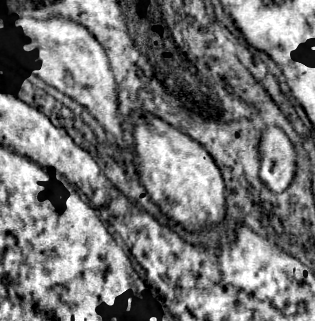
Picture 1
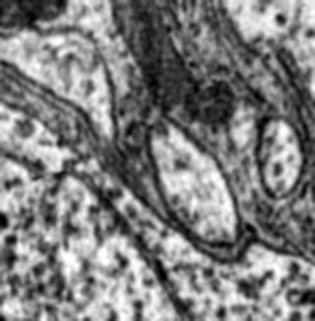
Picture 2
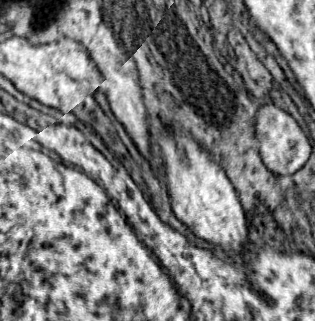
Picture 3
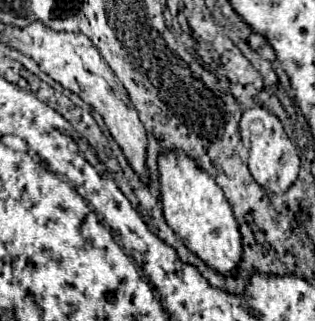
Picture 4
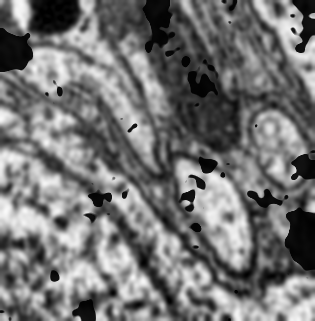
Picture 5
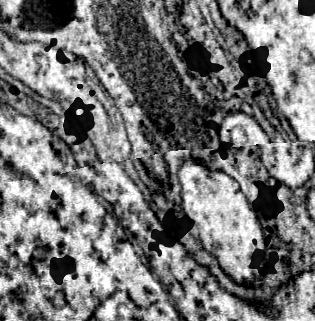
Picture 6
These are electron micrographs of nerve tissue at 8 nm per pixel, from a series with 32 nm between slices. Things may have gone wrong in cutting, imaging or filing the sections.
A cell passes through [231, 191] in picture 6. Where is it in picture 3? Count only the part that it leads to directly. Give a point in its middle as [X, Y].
[199, 199]

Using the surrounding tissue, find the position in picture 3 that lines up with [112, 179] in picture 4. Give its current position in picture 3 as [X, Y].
[122, 164]

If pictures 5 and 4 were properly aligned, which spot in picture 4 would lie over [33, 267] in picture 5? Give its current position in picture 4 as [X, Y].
[13, 264]

